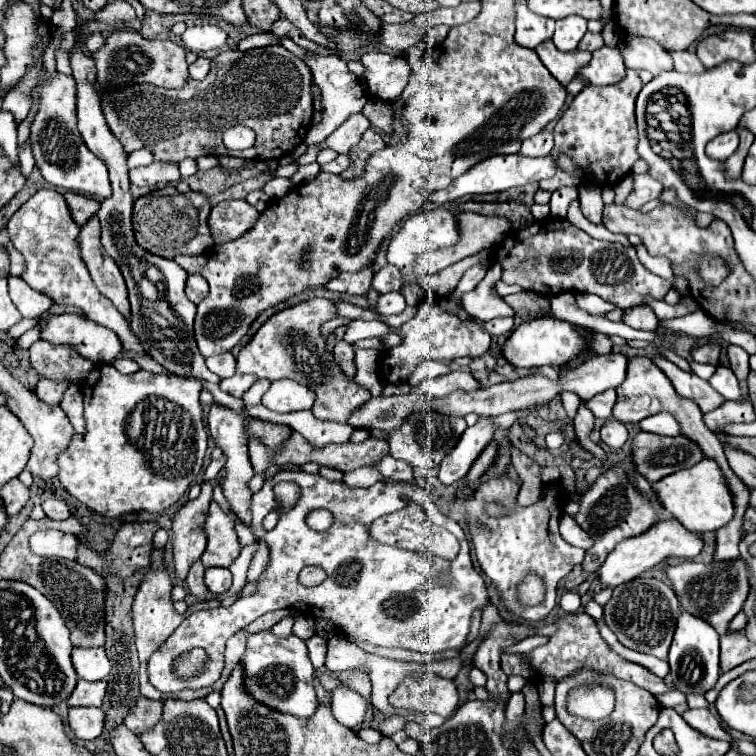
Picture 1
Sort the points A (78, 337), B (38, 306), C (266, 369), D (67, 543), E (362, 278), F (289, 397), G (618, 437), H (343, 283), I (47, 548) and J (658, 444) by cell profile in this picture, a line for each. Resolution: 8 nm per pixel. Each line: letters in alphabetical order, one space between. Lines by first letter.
A
B
C
D I
E H
F
G
J

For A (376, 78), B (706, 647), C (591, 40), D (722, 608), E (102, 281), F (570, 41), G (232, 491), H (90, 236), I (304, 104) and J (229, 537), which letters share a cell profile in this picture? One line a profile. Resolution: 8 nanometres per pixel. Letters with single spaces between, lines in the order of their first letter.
A
B
C
D
E H
F
G
I
J

